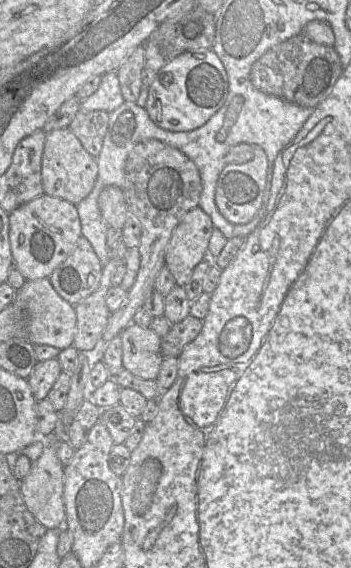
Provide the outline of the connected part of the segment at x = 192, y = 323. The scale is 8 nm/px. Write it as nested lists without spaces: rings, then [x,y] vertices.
[[[192,315],[172,324],[170,331],[161,338],[163,357],[179,357],[186,346],[198,336],[202,327],[203,321]]]

